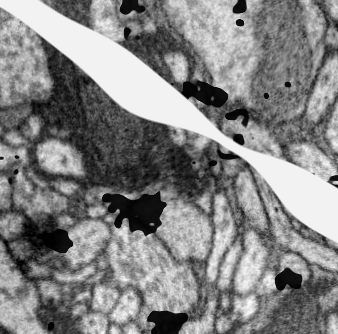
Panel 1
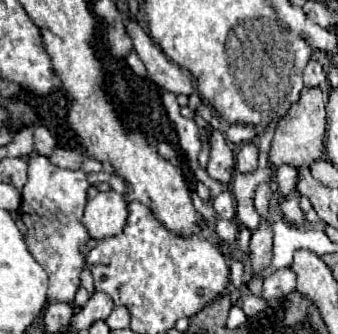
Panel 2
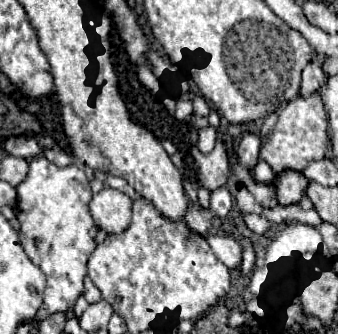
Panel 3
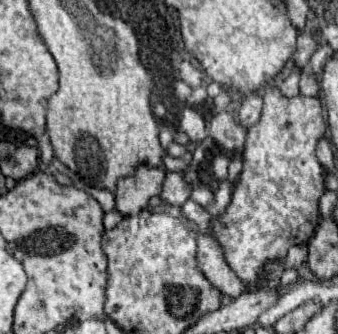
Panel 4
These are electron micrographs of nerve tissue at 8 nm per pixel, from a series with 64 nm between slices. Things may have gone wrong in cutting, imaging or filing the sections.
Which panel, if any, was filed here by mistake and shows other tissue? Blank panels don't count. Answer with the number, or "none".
none

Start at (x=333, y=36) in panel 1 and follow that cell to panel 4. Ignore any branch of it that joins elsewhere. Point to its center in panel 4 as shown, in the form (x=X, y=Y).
(x=309, y=87)

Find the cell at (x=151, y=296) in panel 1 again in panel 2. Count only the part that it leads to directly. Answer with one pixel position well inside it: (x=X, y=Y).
(x=159, y=276)

